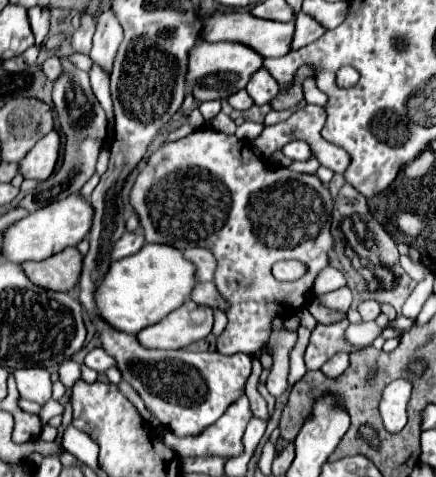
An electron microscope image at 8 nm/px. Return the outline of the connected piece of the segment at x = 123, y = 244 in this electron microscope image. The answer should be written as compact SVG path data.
M125 232L119 240L117 240L117 246L113 246L111 250L111 260L121 260L125 256L131 256L135 254L137 250L141 250L143 246L143 234L141 232Z

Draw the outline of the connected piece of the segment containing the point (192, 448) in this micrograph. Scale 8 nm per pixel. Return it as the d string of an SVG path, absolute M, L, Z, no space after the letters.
M241 396L213 426L209 426L201 434L193 438L177 438L177 434L167 432L162 440L179 457L239 456L239 452L243 450L241 438L251 416L253 414L249 408L249 400L247 396Z

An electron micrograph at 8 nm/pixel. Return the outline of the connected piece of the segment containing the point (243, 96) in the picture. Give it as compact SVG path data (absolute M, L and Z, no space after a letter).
M239 90L237 94L231 94L231 96L227 98L227 102L229 102L235 110L247 110L247 108L253 106L253 100L251 100L251 96L249 96L245 90Z

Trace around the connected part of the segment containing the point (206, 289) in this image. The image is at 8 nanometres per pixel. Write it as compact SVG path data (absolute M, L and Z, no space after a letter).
M203 282L193 286L193 294L191 300L197 304L207 304L207 306L219 306L221 310L227 310L227 302L221 298L221 294L217 292L215 282Z

